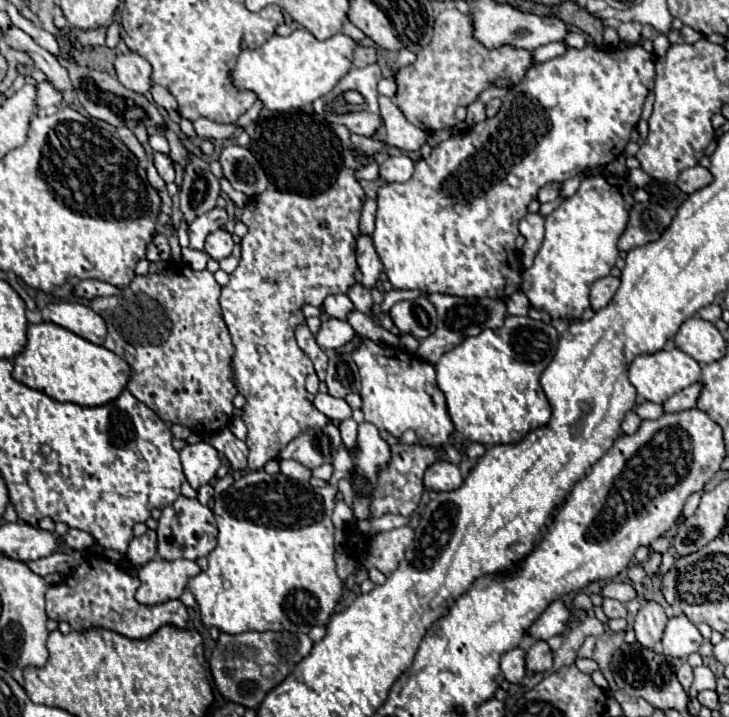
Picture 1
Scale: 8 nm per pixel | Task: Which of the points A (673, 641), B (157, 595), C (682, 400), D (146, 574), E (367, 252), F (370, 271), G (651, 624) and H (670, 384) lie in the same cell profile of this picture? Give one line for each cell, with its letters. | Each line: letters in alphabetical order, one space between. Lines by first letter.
A
B D
C
E F
G
H

